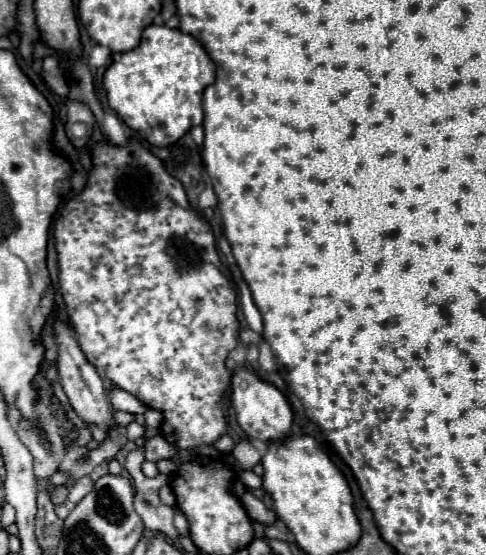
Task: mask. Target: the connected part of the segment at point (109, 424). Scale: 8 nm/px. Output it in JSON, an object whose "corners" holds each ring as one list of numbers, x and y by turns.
{"corners":[[56,322,54,324,54,334,56,334,56,344,58,344,58,372,60,372,60,384,72,404,72,408,76,410,76,414,86,422,86,424,94,424,100,426,102,430,110,432,112,428,116,428,114,422,114,410,108,402,106,396,106,388,104,388,104,380,98,376,96,368,86,360,84,352,80,350,80,346,76,344,76,340,72,338,72,332,66,324]]}

